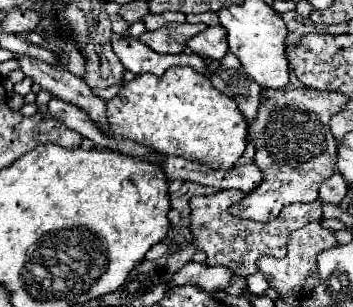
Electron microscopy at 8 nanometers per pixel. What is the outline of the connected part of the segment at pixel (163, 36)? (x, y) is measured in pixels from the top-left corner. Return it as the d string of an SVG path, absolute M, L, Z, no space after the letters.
M166 24L154 32L144 32L140 34L140 42L150 46L158 54L180 54L186 48L186 42L202 32L206 26L204 24Z

